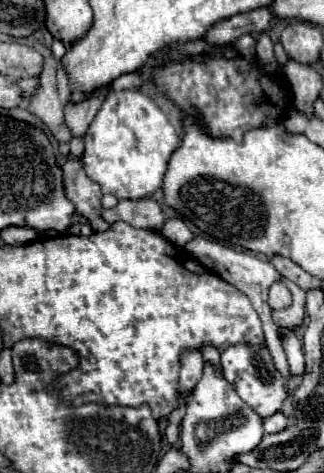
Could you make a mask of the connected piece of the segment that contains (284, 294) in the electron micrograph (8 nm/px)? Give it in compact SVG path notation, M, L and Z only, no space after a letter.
M280 281L272 283L270 285L270 295L268 295L268 305L272 309L286 309L290 303L292 303L290 291Z

